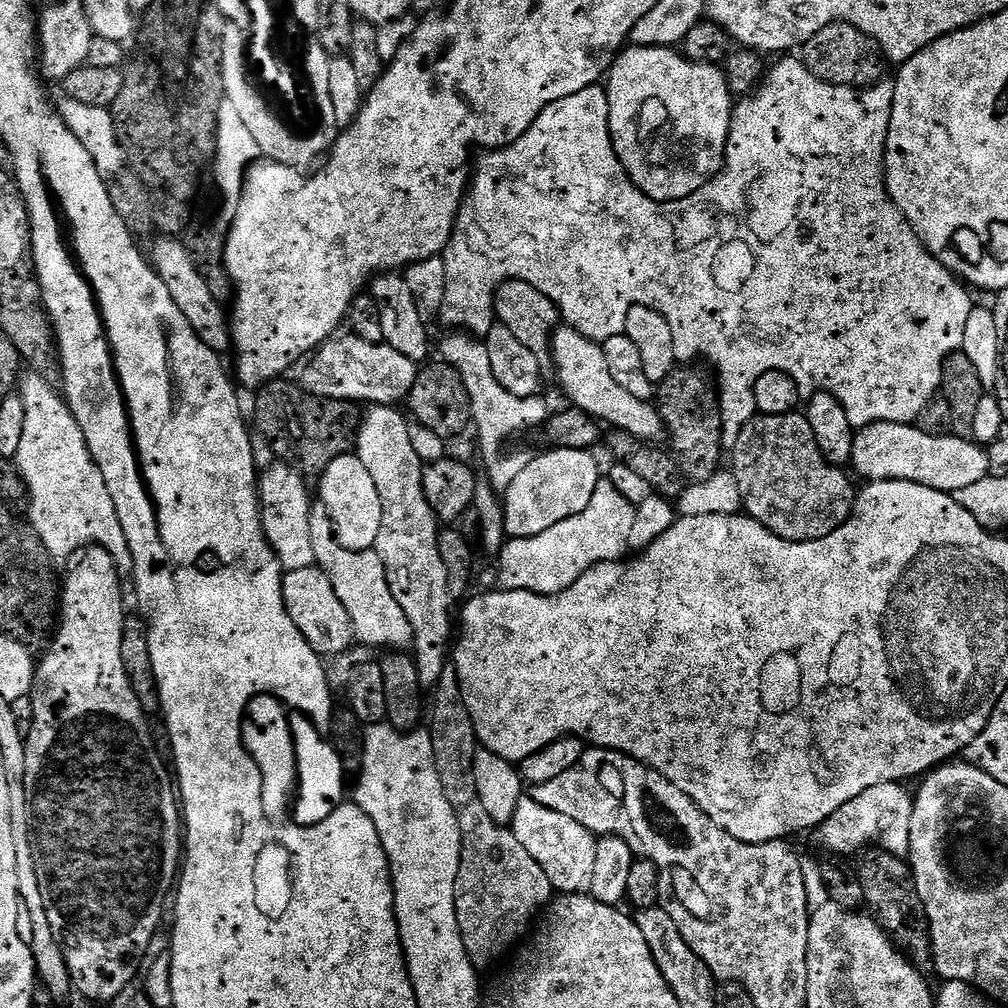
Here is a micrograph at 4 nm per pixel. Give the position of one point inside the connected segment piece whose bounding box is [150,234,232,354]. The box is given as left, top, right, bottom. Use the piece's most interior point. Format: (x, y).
(171, 260)

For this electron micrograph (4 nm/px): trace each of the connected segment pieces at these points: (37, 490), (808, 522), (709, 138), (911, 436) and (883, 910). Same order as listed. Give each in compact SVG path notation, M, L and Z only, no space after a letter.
M31 370L25 371L18 380L18 395L24 410L24 428L17 454L24 474L28 476L28 482L34 490L34 520L58 560L64 560L64 556L78 544L95 545L107 550L114 558L117 569L131 569L130 546L126 542L126 534L122 534L122 522L118 522L118 510L114 510L114 502L105 479L92 464L88 464L80 432L68 418L66 410L60 406L62 396L57 391L54 392L53 388L55 387L49 381Z
M803 411L753 415L740 429L730 452L730 468L736 475L738 490L741 491L743 511L778 538L789 540L792 544L819 542L822 538L834 534L851 518L852 508L856 504L857 485L852 485L853 477L848 477L843 467L837 467L823 456Z
M628 46L621 51L611 66L610 75L606 80L606 91L610 102L610 134L614 142L614 150L622 162L622 166L628 171L628 177L638 186L638 190L642 190L647 196L655 200L681 200L687 196L697 195L720 175L726 163L724 151L728 145L728 131L732 125L734 93L728 86L727 75L717 65L690 60L684 55L683 51L676 48L655 48L654 46L637 48Z
M894 422L868 424L859 429L855 433L850 464L856 467L855 475L865 476L863 479L868 482L905 480L949 494L972 486L989 475L988 454L979 443L960 434L931 436L918 426Z
M869 846L859 853L854 867L858 878L862 882L864 891L864 904L870 909L871 915L879 920L884 931L892 937L892 943L916 965L917 968L924 970L932 964L932 938L928 935L928 919L924 916L922 898L916 889L916 883L912 881L912 870L907 859L890 854L884 848Z

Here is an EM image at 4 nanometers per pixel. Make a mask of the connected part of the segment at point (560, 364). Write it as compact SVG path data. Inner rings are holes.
M564 324L552 334L551 353L555 375L558 374L563 390L575 407L604 424L612 424L608 426L613 429L634 434L644 440L658 440L665 435L664 419L659 409L651 401L634 398L610 373L603 345L586 338L570 324Z

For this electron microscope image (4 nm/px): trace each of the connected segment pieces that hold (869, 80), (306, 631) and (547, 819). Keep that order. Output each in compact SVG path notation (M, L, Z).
M831 24L818 30L814 38L802 45L802 59L804 65L817 78L828 84L840 84L844 88L863 90L873 84L879 84L886 76L886 57L880 49L880 44L874 38L870 38L870 34L858 30L852 24Z
M313 566L306 570L285 572L282 594L294 626L298 626L306 642L310 642L310 646L321 658L340 656L354 644L356 634L350 615L335 594L330 578L320 567Z
M523 798L518 802L510 827L518 842L526 846L530 858L546 870L546 878L550 878L557 893L584 894L591 889L594 861L598 859L597 837L582 822L566 818L566 814L558 814L558 810L550 810L531 798Z

